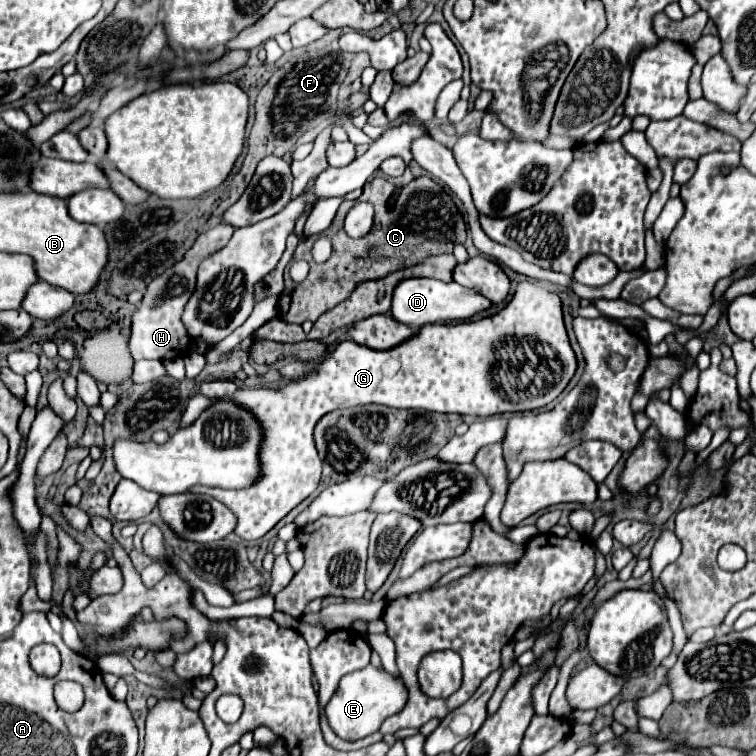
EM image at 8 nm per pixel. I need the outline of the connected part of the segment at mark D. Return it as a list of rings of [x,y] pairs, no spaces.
[[[409,278],[409,280],[401,280],[401,284],[397,284],[393,292],[391,316],[401,324],[419,330],[425,324],[435,324],[435,322],[463,322],[473,318],[475,314],[489,310],[491,306],[493,302],[489,302],[485,296],[457,282],[441,282],[433,278]]]

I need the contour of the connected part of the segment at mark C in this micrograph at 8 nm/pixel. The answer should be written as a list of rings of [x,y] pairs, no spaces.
[[[419,176],[411,180],[407,186],[401,188],[399,198],[393,200],[391,196],[397,190],[395,184],[391,184],[385,178],[373,178],[363,186],[363,194],[359,200],[371,202],[375,206],[375,224],[371,232],[361,240],[351,240],[343,230],[343,220],[347,210],[355,204],[345,200],[345,206],[339,208],[333,226],[327,228],[325,236],[333,242],[331,258],[323,264],[317,264],[311,256],[313,240],[307,238],[303,244],[295,250],[295,260],[309,262],[311,270],[309,276],[303,282],[293,282],[291,276],[285,276],[285,290],[279,296],[279,318],[293,324],[303,324],[305,320],[315,322],[323,312],[329,308],[335,308],[341,304],[341,300],[347,300],[357,284],[363,280],[377,280],[389,272],[409,268],[413,264],[419,264],[421,260],[453,252],[455,244],[463,244],[467,238],[467,224],[451,196],[433,182],[427,176]]]

